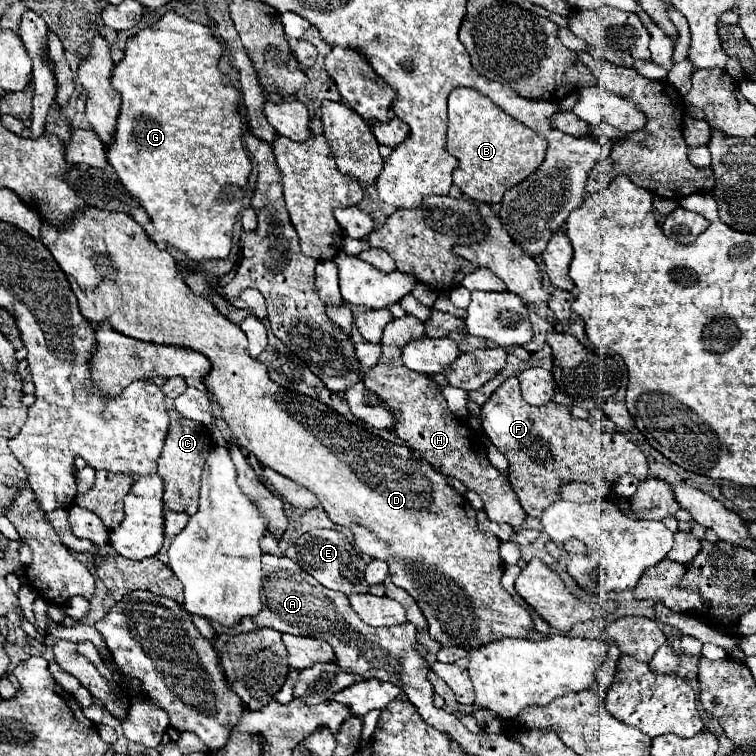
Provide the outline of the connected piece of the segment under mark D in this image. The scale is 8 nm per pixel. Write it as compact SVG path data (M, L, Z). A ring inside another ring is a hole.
M83 208L73 214L63 230L55 230L51 224L43 222L41 244L65 272L79 300L79 310L89 322L99 324L107 320L125 336L157 344L179 344L211 360L211 372L203 378L203 384L219 404L221 416L229 424L237 444L247 448L261 464L313 492L327 516L353 532L355 544L363 554L389 562L391 582L417 600L427 618L429 636L435 642L473 650L475 646L501 638L529 638L535 632L529 610L519 606L501 586L501 542L477 530L477 512L469 500L449 488L447 478L435 472L429 462L423 458L415 460L407 446L379 438L363 424L349 422L319 400L277 386L269 378L267 366L249 356L243 330L219 314L207 298L195 296L189 290L177 270L175 258L161 250L129 214Z

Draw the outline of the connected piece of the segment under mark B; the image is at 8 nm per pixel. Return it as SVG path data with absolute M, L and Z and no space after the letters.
M455 88L449 94L447 150L459 160L453 184L477 202L499 204L503 194L529 178L545 158L545 140L529 126L507 116L493 100L471 88Z

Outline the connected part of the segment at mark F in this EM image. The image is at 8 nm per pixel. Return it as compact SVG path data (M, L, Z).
M517 376L507 378L491 396L489 400L481 406L481 426L483 432L489 436L491 444L509 460L509 470L511 470L511 486L523 506L523 510L529 516L541 516L541 512L557 500L559 486L567 480L575 482L587 482L593 484L601 494L607 494L609 488L615 484L615 480L621 474L633 474L641 480L649 476L647 470L647 458L643 452L629 442L623 434L615 432L609 436L603 436L601 432L593 430L587 420L579 420L571 416L571 410L563 404L557 402L547 402L545 406L531 406L523 400L519 394L519 380Z

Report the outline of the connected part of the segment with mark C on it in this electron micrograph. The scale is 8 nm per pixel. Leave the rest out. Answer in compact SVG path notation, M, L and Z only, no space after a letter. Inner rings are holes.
M169 410L169 432L165 438L165 446L161 450L157 472L163 478L165 492L163 502L173 512L185 512L193 516L197 512L197 496L199 496L199 478L205 464L207 454L213 450L213 438L207 426L183 418L179 412Z

